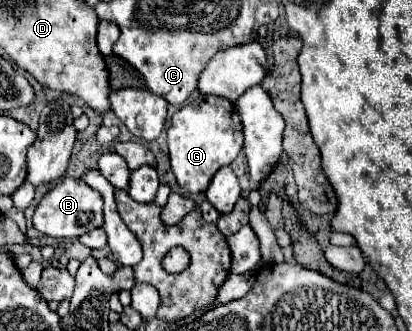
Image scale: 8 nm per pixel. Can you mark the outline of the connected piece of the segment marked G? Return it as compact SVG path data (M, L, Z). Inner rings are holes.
M203 95L197 101L181 107L171 117L171 127L167 131L167 145L171 155L171 169L181 189L187 193L205 191L215 171L221 169L223 165L231 165L241 151L243 133L235 105L223 97Z

